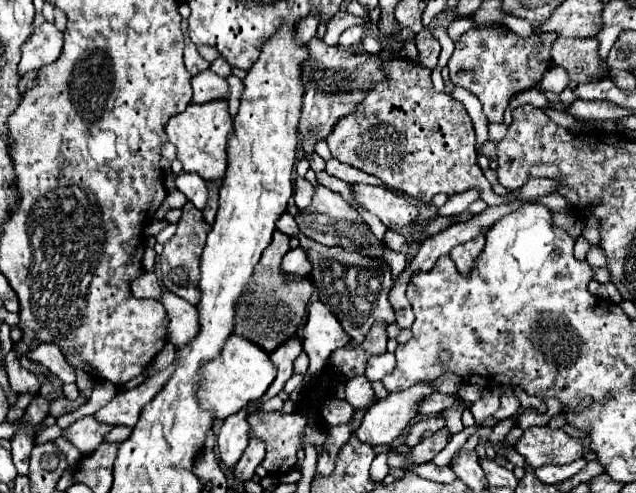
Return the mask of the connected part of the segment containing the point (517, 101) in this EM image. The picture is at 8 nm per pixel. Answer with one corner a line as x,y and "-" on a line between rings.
529,89
529,91
523,91
523,93
515,95
515,97
511,99
511,103
509,103
509,109
515,111
515,107
519,107
519,105
523,105
523,103
531,103
531,105
538,108
551,108
549,100
543,93
539,93
537,89

